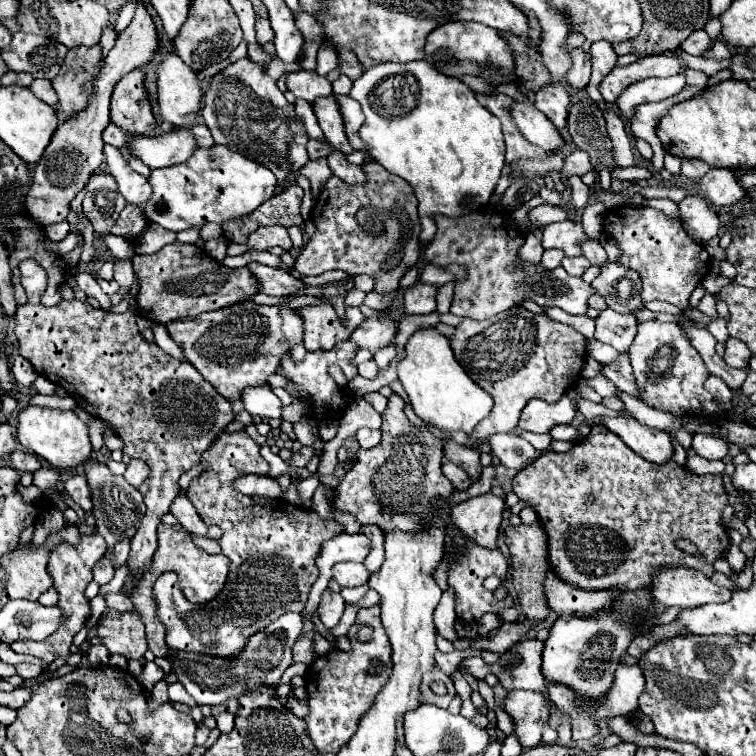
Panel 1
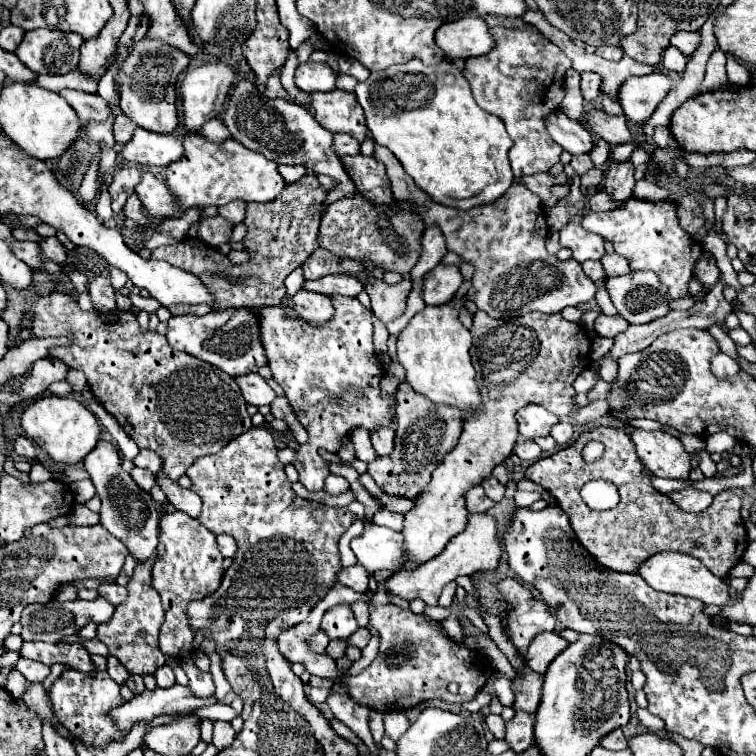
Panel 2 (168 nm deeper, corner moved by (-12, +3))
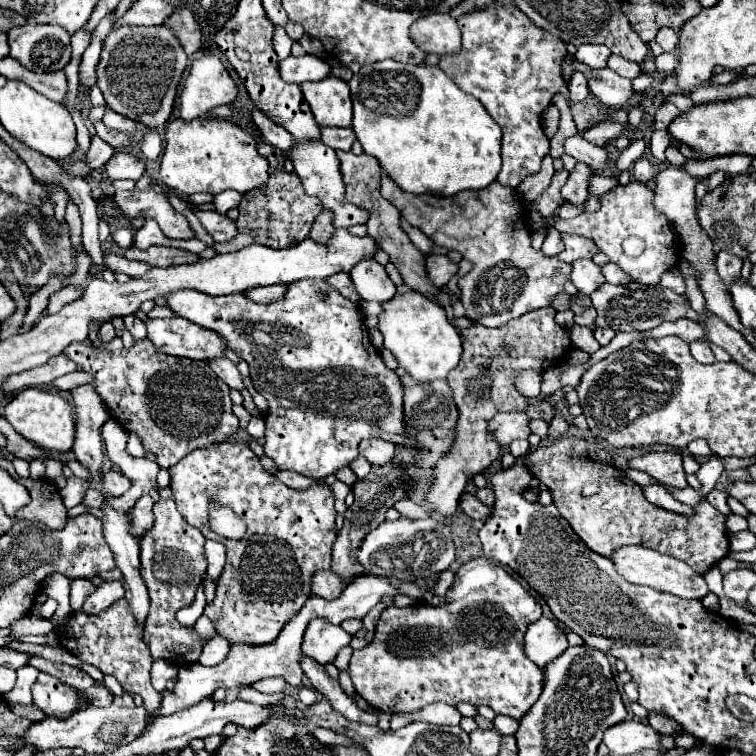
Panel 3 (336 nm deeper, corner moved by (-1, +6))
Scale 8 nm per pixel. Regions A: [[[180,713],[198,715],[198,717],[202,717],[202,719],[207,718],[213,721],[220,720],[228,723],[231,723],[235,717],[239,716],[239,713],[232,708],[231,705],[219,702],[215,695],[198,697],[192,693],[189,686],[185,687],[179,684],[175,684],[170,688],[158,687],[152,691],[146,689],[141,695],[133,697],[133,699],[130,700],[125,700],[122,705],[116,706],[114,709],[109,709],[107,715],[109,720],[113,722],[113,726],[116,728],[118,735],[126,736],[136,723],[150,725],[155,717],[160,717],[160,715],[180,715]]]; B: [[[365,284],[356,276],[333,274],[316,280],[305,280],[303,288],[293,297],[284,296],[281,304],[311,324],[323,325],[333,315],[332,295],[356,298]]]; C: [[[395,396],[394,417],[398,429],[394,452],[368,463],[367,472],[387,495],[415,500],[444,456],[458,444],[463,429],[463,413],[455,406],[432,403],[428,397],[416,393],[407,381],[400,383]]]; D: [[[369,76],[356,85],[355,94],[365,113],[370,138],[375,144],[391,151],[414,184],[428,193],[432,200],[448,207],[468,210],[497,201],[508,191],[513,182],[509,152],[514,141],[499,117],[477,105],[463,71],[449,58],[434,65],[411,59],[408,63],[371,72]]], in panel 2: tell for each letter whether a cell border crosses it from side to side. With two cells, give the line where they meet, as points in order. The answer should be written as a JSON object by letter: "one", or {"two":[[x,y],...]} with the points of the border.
{"A":{"two":[[218,702],[201,706],[190,714]]},"B":{"two":[[303,288],[317,292],[330,296]]},"C":"one","D":"one"}

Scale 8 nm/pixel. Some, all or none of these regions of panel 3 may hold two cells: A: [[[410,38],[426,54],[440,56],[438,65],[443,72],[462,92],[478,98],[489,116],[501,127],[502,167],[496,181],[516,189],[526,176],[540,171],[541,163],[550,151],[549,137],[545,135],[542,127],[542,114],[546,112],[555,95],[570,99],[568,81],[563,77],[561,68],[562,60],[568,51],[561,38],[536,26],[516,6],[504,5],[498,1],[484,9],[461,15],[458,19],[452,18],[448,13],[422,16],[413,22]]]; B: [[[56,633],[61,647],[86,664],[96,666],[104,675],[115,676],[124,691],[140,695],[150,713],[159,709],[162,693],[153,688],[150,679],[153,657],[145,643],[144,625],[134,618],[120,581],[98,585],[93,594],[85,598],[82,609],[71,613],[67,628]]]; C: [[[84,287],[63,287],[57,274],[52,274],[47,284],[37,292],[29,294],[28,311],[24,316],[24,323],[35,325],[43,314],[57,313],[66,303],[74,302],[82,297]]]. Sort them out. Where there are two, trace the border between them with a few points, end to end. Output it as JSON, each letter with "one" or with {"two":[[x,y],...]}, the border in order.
{"A":{"two":[[457,19],[458,28],[461,32],[460,49],[452,54],[440,56]]},"B":{"two":[[123,597],[117,599],[98,613],[89,614],[81,609]]},"C":{"two":[[64,287],[55,291],[48,298],[45,313]]}}

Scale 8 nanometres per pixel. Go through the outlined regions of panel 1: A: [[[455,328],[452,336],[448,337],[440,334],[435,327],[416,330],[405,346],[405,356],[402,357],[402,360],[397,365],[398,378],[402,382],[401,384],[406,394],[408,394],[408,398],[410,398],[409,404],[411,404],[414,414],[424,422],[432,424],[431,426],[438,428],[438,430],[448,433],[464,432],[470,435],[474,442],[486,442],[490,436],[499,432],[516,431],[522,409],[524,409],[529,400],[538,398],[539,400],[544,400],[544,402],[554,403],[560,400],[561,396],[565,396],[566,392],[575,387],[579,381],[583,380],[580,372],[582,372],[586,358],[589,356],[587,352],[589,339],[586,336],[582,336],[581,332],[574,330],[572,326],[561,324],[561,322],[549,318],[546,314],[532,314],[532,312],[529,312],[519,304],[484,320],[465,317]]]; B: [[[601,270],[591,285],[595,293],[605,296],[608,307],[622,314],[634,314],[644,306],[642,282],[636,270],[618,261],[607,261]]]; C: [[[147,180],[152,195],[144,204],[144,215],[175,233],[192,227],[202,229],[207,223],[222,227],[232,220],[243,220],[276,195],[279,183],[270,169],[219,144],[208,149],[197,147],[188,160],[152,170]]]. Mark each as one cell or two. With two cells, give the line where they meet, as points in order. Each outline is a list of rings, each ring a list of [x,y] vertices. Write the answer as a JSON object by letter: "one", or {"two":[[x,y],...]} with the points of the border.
{"A":{"two":[[448,337],[449,346],[457,363],[493,399],[491,410],[475,426],[470,435]]},"B":"one","C":"one"}

